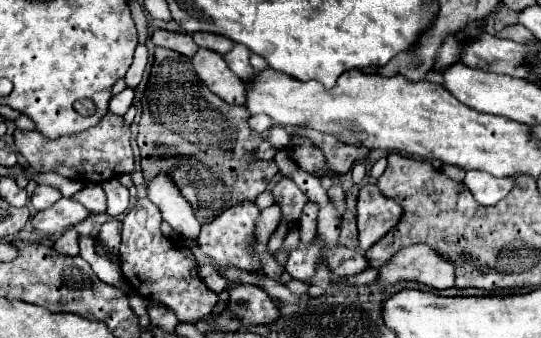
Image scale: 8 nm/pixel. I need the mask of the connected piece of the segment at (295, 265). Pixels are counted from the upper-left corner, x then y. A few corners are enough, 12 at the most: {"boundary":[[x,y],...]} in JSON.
{"boundary":[[319,239],[289,253],[285,271],[299,281],[315,275]]}

